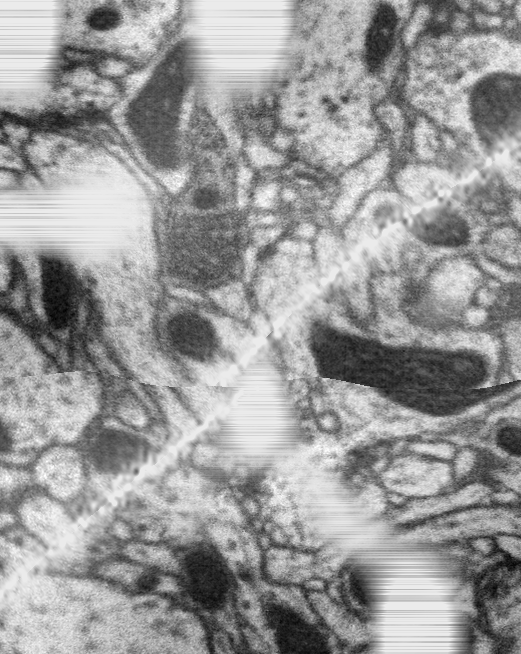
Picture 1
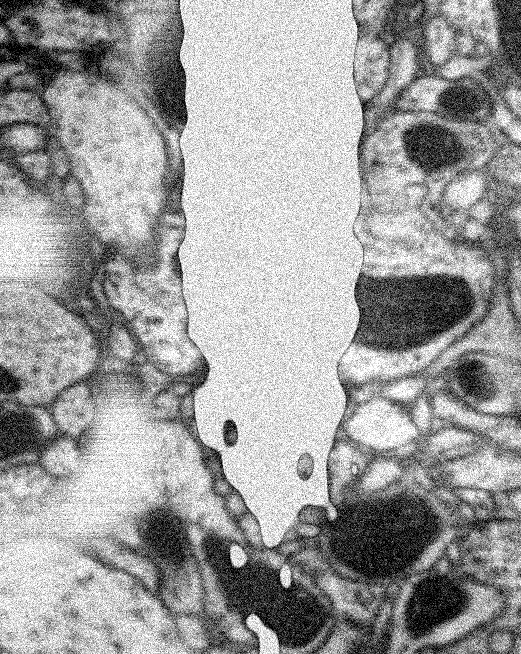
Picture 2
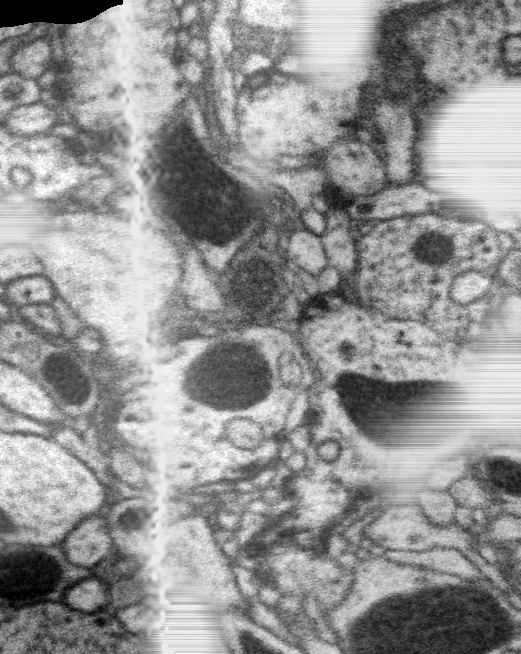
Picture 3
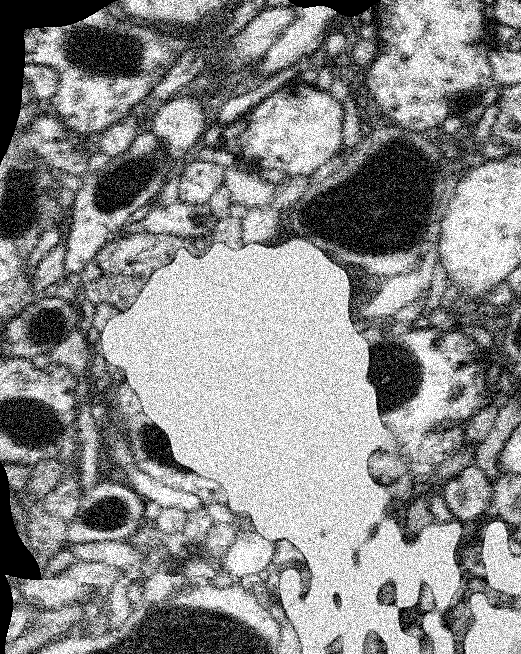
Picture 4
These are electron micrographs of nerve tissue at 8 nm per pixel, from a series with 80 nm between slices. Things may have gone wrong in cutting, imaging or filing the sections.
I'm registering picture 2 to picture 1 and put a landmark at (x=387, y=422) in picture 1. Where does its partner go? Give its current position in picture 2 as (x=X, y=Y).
(x=361, y=362)

